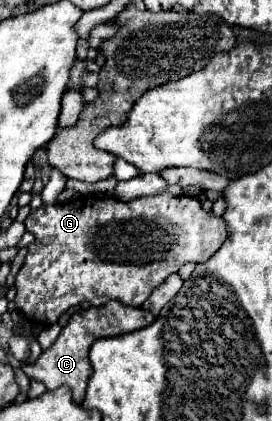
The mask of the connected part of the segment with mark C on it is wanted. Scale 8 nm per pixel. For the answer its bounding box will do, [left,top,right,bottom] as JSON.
[21,299,154,405]

